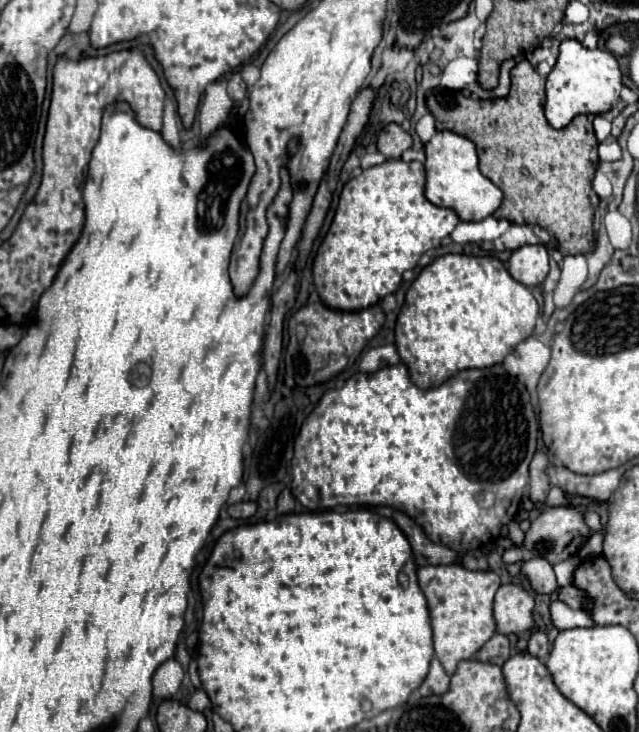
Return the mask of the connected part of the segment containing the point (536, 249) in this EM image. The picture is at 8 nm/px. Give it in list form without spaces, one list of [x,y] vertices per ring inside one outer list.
[[[543,244],[537,246],[523,246],[513,252],[509,260],[509,274],[525,284],[525,286],[539,286],[549,272],[549,256]]]

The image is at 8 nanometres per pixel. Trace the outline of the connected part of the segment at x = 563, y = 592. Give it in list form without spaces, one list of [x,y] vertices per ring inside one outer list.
[[[575,584],[565,586],[565,588],[559,588],[559,600],[565,602],[569,608],[575,608],[575,610],[587,608],[587,604],[589,604],[587,592],[583,588],[575,586]]]

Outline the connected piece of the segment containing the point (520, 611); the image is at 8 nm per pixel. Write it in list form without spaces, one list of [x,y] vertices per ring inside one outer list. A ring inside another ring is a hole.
[[[503,584],[495,594],[493,616],[497,622],[497,632],[501,634],[523,634],[535,628],[533,618],[535,600],[519,584]]]

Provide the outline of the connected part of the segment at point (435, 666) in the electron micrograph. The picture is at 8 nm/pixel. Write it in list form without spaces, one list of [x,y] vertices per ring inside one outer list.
[[[433,658],[429,674],[423,680],[423,684],[419,686],[419,692],[423,696],[431,696],[431,694],[439,694],[441,696],[443,692],[447,692],[447,688],[449,688],[449,676],[445,674],[441,662],[437,658]]]

